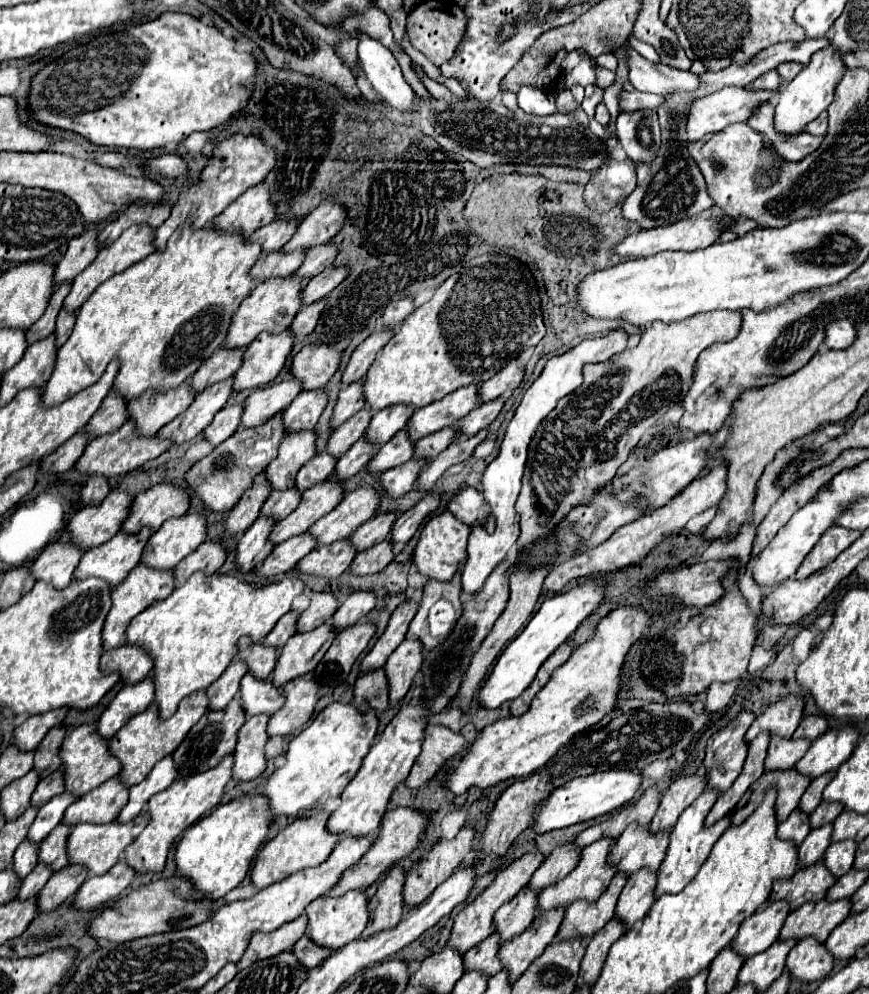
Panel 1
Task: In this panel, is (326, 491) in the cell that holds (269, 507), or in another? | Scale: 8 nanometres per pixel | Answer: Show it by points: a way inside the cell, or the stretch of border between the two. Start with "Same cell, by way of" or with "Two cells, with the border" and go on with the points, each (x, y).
Two cells, with the border (277, 521), (282, 521), (296, 510), (302, 501), (303, 493)

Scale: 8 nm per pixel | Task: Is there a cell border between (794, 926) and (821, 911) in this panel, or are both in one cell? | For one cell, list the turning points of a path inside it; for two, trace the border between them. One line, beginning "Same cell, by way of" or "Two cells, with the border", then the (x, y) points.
Same cell, by way of (798, 932)

